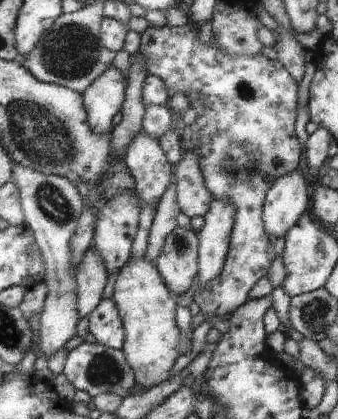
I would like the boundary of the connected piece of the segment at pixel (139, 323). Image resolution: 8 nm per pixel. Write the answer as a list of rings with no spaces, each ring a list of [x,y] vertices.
[[[147,256],[126,265],[116,282],[112,298],[118,303],[125,320],[127,339],[124,350],[135,370],[141,390],[153,389],[169,381],[178,364],[178,358],[183,354],[183,332],[177,319],[179,305],[172,293],[173,290],[156,263],[150,262]]]

